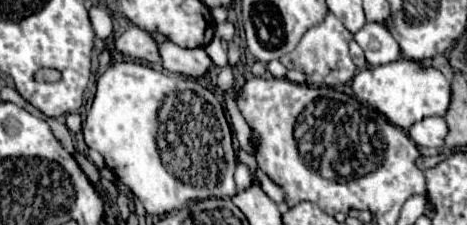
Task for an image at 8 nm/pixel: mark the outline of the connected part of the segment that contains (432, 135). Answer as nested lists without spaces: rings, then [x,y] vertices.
[[[427,117],[409,129],[411,139],[421,147],[443,147],[447,123],[443,117]]]

